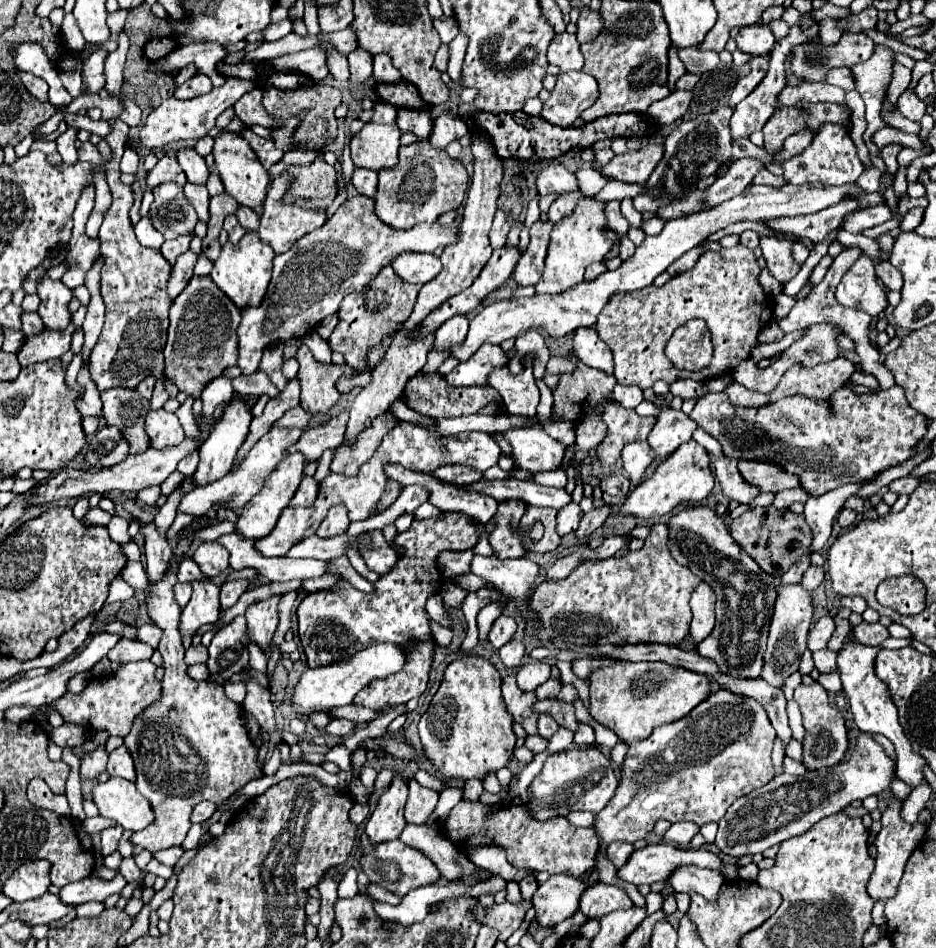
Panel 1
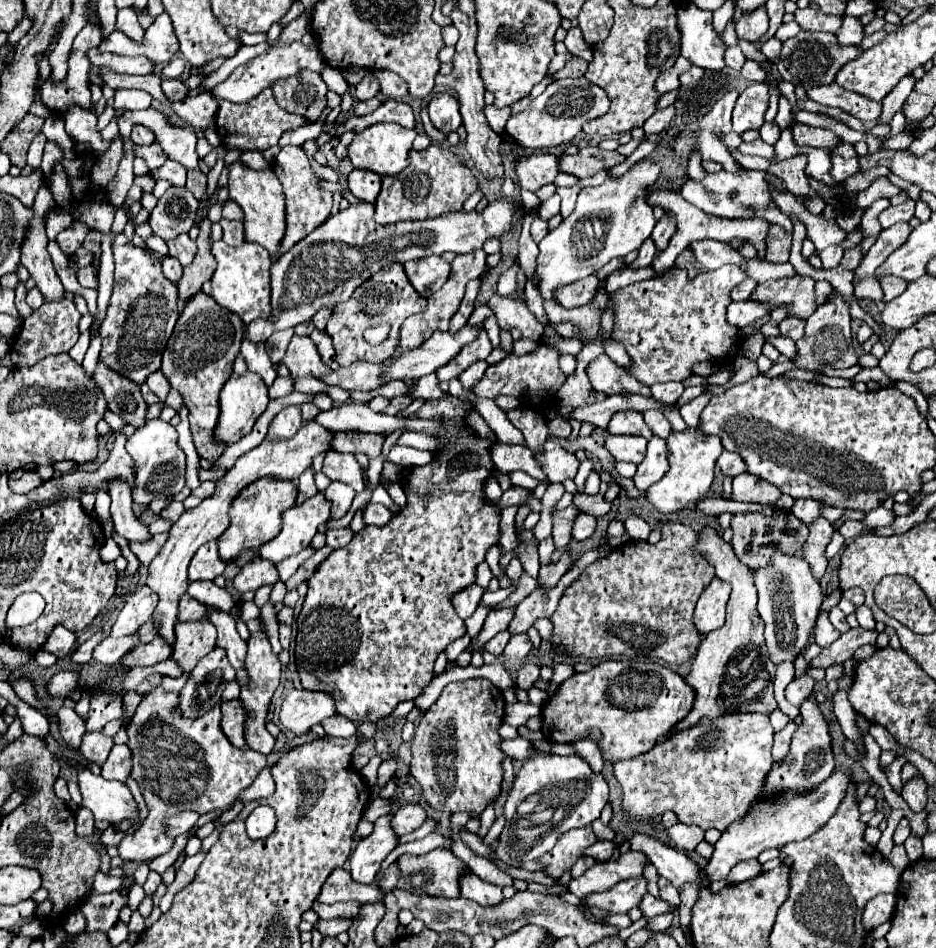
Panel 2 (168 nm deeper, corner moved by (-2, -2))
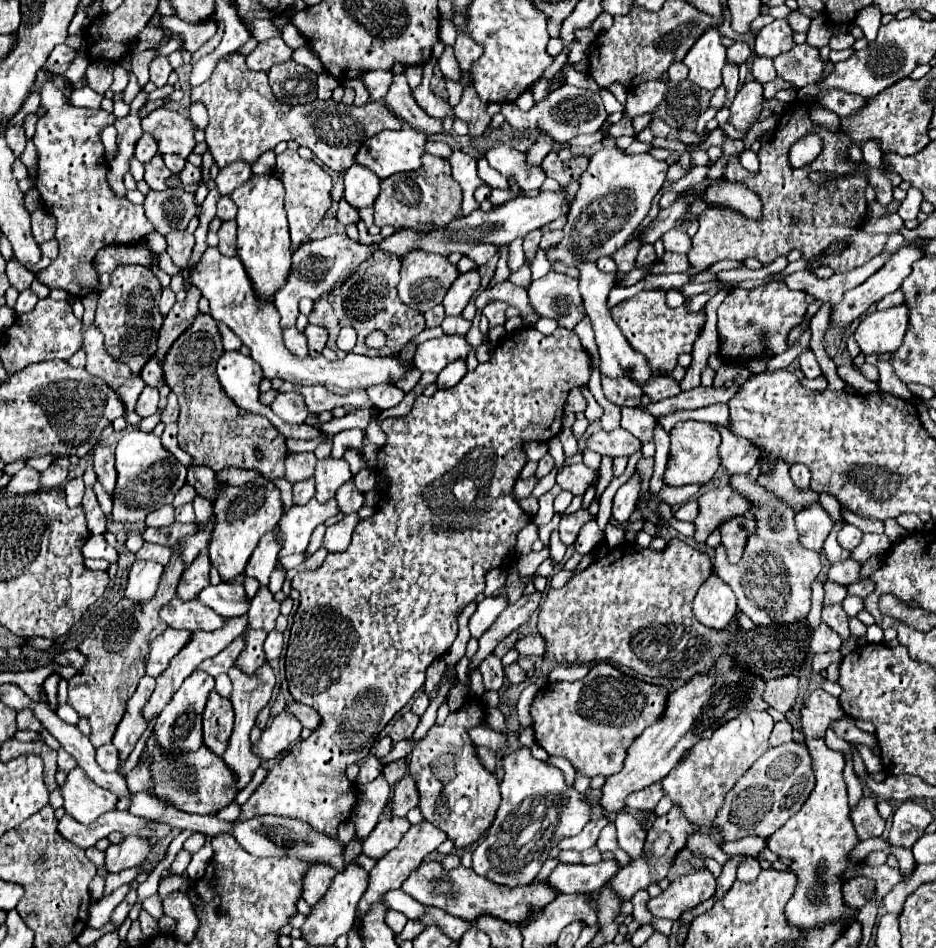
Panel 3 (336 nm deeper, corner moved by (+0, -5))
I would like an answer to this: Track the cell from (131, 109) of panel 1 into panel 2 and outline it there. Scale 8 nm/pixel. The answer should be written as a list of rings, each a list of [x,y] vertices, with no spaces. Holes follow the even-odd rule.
[[[136,125],[134,129],[132,129],[132,141],[134,143],[138,143],[138,145],[144,145],[144,143],[148,143],[148,145],[152,145],[154,141],[156,141],[156,137],[152,135],[152,131],[150,129],[146,129],[144,125],[140,127],[140,125]]]

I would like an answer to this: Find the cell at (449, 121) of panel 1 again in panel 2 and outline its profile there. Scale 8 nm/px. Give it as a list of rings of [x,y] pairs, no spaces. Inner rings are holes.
[[[448,93],[434,95],[428,105],[428,111],[430,111],[430,119],[432,119],[434,127],[438,131],[442,131],[444,135],[448,135],[450,131],[456,131],[462,125],[458,101],[456,101],[456,97],[452,97]]]

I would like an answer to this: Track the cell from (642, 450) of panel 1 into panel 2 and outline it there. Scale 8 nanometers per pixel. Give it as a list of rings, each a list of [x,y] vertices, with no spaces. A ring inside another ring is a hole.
[[[620,435],[620,437],[606,437],[604,447],[618,459],[618,461],[632,461],[632,463],[640,463],[646,455],[646,445],[648,441],[644,437],[628,437],[628,435]]]

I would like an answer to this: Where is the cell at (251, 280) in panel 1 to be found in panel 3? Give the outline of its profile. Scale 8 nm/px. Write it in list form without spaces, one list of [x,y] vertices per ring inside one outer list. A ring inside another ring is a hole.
[[[206,248],[202,254],[196,274],[192,276],[192,284],[200,288],[202,296],[210,302],[210,316],[214,320],[230,326],[236,336],[250,348],[250,356],[260,368],[264,370],[266,378],[282,378],[294,384],[310,384],[310,386],[324,386],[330,392],[344,396],[358,390],[368,390],[374,384],[396,384],[406,374],[414,370],[414,364],[404,364],[400,356],[360,356],[350,352],[344,360],[326,360],[324,356],[306,360],[292,356],[292,352],[282,342],[282,328],[280,328],[280,316],[274,308],[274,304],[262,296],[256,294],[254,284],[238,256],[228,258],[218,252],[218,248]]]

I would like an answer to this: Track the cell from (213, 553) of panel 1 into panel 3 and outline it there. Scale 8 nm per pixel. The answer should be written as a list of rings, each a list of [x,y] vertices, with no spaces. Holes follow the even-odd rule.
[[[200,554],[192,566],[182,574],[180,578],[180,584],[178,584],[178,596],[182,600],[192,600],[198,596],[198,592],[202,588],[206,588],[210,584],[210,578],[208,578],[208,572],[210,572],[210,560],[208,560],[208,554]]]

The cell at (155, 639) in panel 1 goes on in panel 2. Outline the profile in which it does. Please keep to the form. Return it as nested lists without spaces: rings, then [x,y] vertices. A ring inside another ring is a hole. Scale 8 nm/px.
[[[128,635],[122,639],[114,639],[114,637],[106,637],[100,645],[94,647],[92,651],[92,659],[104,665],[114,665],[120,661],[122,655],[126,655],[132,647],[138,645],[138,635]]]

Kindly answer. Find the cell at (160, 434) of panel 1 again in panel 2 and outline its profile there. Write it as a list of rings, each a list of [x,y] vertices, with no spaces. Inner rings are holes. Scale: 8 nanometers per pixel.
[[[160,419],[146,421],[144,427],[136,429],[132,437],[126,441],[126,451],[134,459],[134,487],[132,487],[132,499],[134,503],[146,507],[154,499],[168,499],[182,491],[184,487],[184,473],[186,473],[186,459],[182,449],[176,443],[178,435],[176,429]]]

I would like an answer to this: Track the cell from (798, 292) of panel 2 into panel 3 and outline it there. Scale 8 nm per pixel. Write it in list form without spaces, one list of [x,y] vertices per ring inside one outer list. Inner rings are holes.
[[[768,282],[752,290],[732,290],[722,306],[718,308],[718,334],[720,334],[720,356],[726,364],[746,362],[758,356],[772,356],[786,352],[786,338],[792,326],[796,326],[814,296],[802,290],[790,290],[782,282]]]

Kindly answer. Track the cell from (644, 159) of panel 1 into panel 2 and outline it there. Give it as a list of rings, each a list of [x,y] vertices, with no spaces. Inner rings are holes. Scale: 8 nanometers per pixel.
[[[584,147],[576,155],[562,155],[560,171],[570,173],[578,179],[584,179],[584,177],[596,175],[600,169],[610,169],[624,159],[626,157],[622,157],[618,151],[604,151],[600,147]]]

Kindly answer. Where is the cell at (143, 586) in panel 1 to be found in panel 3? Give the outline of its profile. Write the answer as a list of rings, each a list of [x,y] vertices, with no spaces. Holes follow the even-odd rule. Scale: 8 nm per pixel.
[[[90,536],[88,544],[82,548],[82,554],[84,558],[104,558],[108,560],[110,564],[118,564],[118,550],[112,548],[104,536]]]

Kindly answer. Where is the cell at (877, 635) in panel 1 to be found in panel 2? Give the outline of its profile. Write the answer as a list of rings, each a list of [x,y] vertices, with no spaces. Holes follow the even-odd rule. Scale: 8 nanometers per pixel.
[[[862,627],[850,629],[848,633],[844,633],[832,647],[822,649],[822,653],[818,657],[814,657],[806,669],[810,667],[830,667],[834,663],[844,663],[846,659],[850,659],[854,655],[854,651],[862,645],[874,645],[876,643],[876,631],[866,631]]]

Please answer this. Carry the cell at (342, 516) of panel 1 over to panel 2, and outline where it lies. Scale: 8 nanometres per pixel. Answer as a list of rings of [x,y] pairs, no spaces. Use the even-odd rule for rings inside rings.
[[[332,481],[326,489],[324,489],[324,497],[328,497],[328,501],[332,503],[332,519],[340,519],[346,515],[346,511],[350,509],[352,505],[352,499],[354,499],[354,489],[350,489],[348,485],[344,483],[338,483],[338,481]]]

